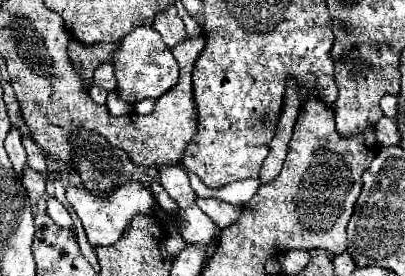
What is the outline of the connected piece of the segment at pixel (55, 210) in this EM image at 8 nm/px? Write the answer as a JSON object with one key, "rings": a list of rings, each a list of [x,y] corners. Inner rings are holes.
{"rings":[[[53,197],[47,201],[47,215],[49,215],[57,225],[61,225],[61,227],[71,227],[71,225],[73,225],[69,211],[67,211],[57,199],[53,199]]]}

